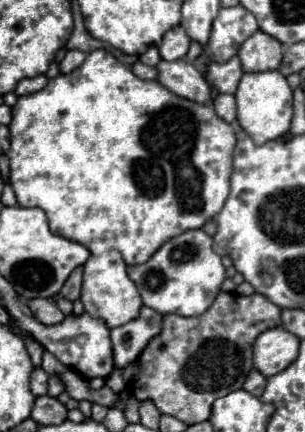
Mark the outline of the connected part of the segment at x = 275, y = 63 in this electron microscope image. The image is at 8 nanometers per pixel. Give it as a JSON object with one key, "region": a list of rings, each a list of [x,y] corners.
{"region":[[[264,32],[252,34],[238,52],[244,72],[268,72],[276,70],[282,62],[282,44]]]}

